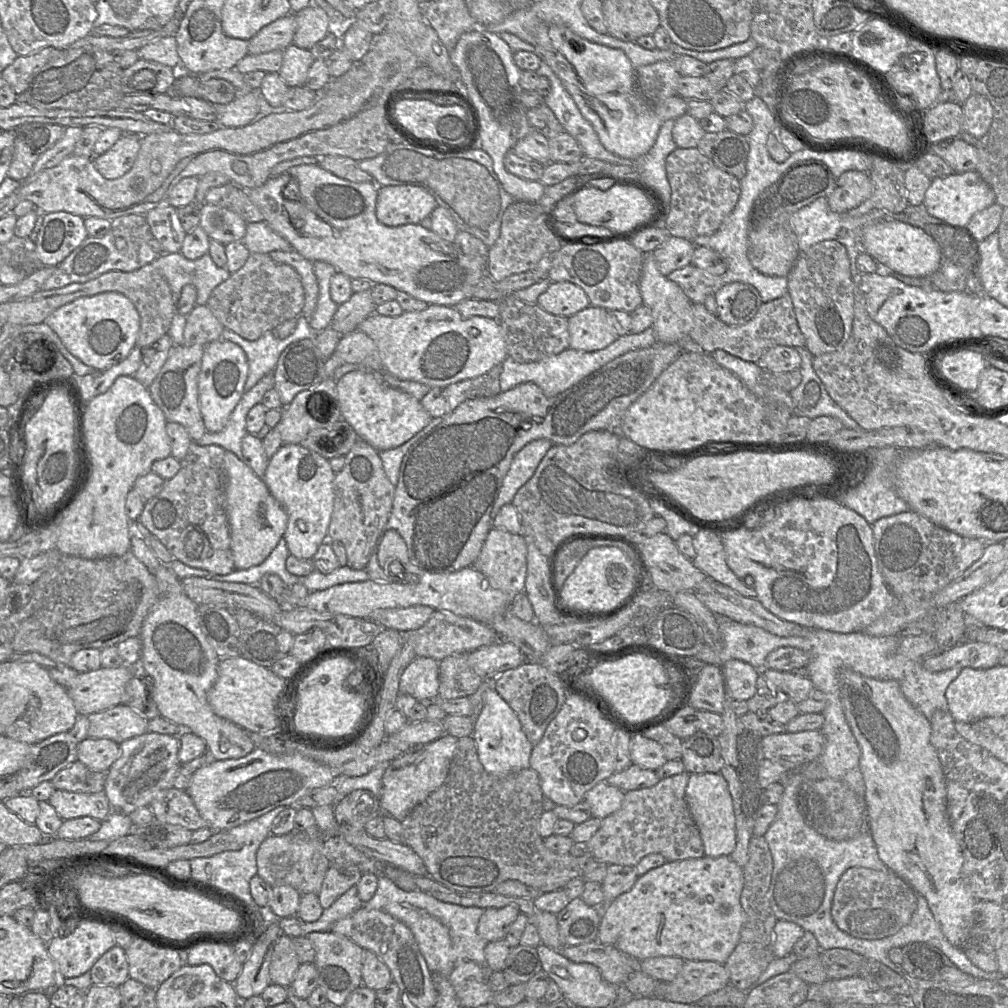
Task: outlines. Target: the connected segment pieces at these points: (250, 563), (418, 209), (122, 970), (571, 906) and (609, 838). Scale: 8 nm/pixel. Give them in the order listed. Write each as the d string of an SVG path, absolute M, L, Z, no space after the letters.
M225 450L224 463L227 473L225 512L230 529L230 547L235 568L246 570L261 564L274 550L283 538L288 515L272 496L263 479L233 452Z
M413 185L382 186L378 188L376 217L388 227L419 224L438 206L425 189Z
M113 946L94 963L89 973L94 985L119 987L129 978L125 949Z
M581 897L570 900L557 915L564 946L580 945L598 940L602 917L601 907L587 905Z
M684 771L664 778L652 787L626 792L621 808L603 819L600 828L586 843L585 850L597 861L622 866L636 866L643 857L652 853L661 854L667 862L705 856L699 829L685 799L689 777L690 774Z

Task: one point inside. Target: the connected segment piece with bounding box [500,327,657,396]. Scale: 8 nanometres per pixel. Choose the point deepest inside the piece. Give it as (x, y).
(554, 374)

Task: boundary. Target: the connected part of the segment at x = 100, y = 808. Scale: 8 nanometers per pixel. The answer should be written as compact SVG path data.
M55 789L47 802L62 820L89 816L102 822L112 811L105 791L81 793Z

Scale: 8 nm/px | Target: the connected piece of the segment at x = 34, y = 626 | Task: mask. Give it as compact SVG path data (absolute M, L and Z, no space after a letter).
M56 548L48 551L49 568L32 584L28 603L19 611L2 614L9 641L15 653L37 652L55 662L69 665L73 654L82 649L102 650L139 636L143 621L160 597L154 575L131 550L120 556L85 559L61 553Z

